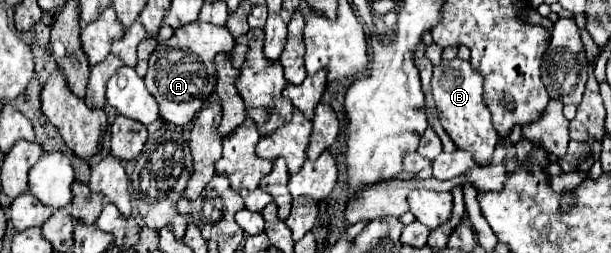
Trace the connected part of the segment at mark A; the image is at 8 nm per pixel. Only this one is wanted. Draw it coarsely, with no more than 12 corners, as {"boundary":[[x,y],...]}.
{"boundary":[[182,25],[144,77],[172,125],[192,121],[216,87],[226,27]]}

